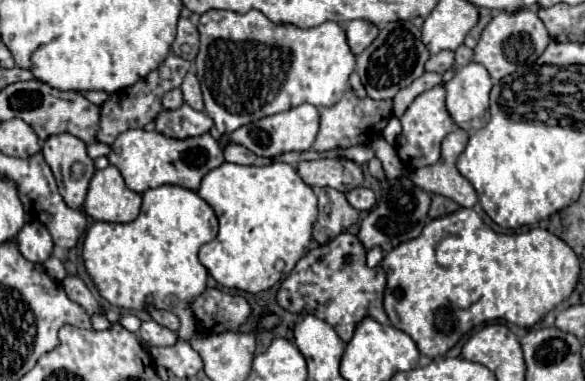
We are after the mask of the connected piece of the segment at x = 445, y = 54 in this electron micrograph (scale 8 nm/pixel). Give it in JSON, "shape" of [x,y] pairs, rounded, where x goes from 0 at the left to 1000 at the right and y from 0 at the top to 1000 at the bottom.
{"shape":[[[752,134],[745,144],[738,144],[728,165],[728,186],[742,186],[742,192],[759,192],[776,171],[776,134]]]}

